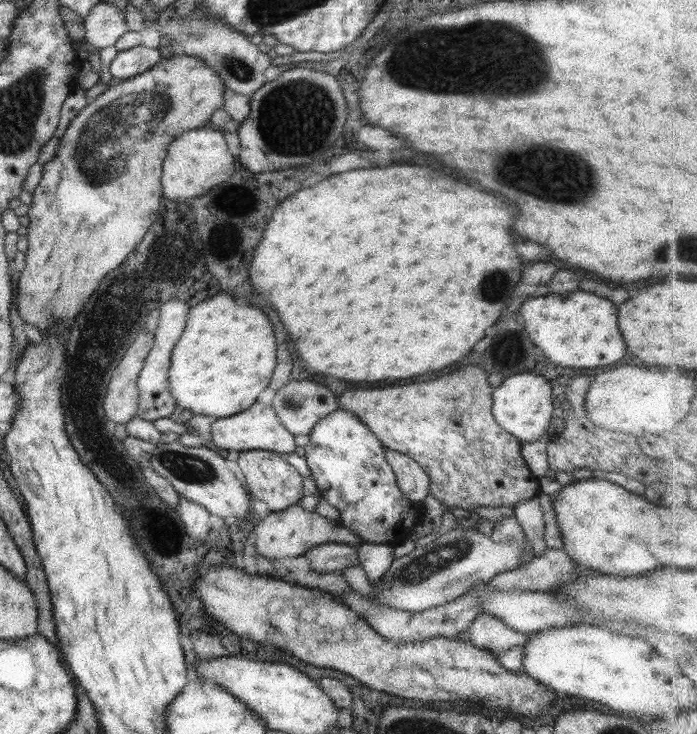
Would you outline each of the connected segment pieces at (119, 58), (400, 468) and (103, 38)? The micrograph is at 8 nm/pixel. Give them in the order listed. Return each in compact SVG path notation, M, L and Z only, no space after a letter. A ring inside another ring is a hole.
M140 44L128 50L118 51L109 70L113 82L122 82L150 70L158 62L161 62L158 48Z
M387 449L385 457L394 471L397 485L406 495L406 498L417 505L421 505L421 502L430 492L431 480L428 474L414 462L413 458L408 458L408 456L395 450Z
M104 1L94 5L92 12L85 16L85 38L88 44L92 44L96 48L108 48L114 46L118 42L118 38L125 32L128 32L128 24L126 23L126 15L112 3L104 3Z

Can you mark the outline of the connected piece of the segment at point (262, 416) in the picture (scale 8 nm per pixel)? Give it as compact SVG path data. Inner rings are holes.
M256 402L244 412L226 418L218 418L210 428L207 438L218 448L224 448L227 451L269 450L286 457L292 454L297 447L294 443L295 436L284 428L276 411L263 403Z

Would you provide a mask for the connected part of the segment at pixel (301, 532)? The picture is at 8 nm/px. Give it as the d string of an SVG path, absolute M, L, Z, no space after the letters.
M299 504L289 506L286 510L270 512L270 514L261 518L254 518L253 529L248 538L255 539L255 551L260 556L268 558L270 561L276 558L288 558L288 556L300 556L310 548L318 544L336 544L352 545L355 547L363 543L362 538L349 528L340 526L336 521L324 518L317 511L308 511Z

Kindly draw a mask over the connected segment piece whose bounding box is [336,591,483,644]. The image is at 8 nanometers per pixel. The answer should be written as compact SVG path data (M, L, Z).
M355 591L336 596L336 599L346 604L348 609L359 615L366 616L365 621L373 630L376 630L377 634L380 634L380 637L395 644L420 642L434 637L457 638L461 632L468 630L472 626L474 619L478 616L481 598L483 598L483 593L477 593L476 595L464 594L464 596L446 602L441 606L434 606L420 612L404 612L394 608L375 606L369 598L363 597Z

